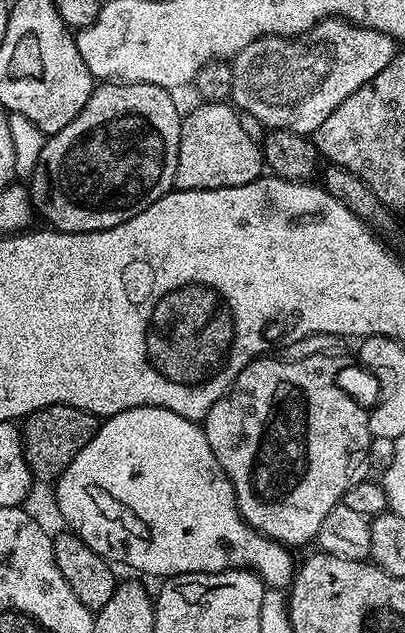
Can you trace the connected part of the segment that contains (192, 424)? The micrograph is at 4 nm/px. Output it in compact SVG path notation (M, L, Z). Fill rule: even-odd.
M134 407L128 411L122 411L116 415L104 418L100 422L97 433L73 457L73 461L65 468L62 475L59 476L55 487L55 503L59 506L59 511L63 514L63 519L68 523L70 530L74 534L80 535L102 559L110 561L112 564L124 563L127 567L132 567L135 571L144 571L147 575L159 575L158 577L170 577L172 575L188 575L189 573L213 573L214 571L234 571L236 569L246 569L255 572L264 584L271 589L290 588L291 580L295 577L297 570L297 559L294 559L292 548L284 547L283 544L265 537L260 531L254 531L248 527L247 523L241 517L239 506L235 500L235 490L213 449L209 449L209 441L205 437L202 426L194 419L186 419L177 413L173 413L164 407Z

